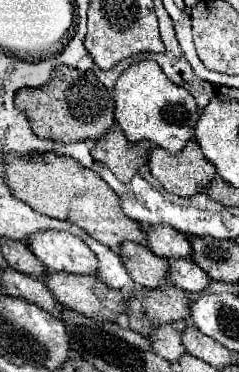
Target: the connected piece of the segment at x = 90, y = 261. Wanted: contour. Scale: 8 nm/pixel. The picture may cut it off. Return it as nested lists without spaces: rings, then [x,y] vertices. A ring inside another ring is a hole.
[[[38,232],[30,236],[28,246],[46,264],[48,272],[66,274],[96,274],[96,254],[78,238],[68,232]]]

